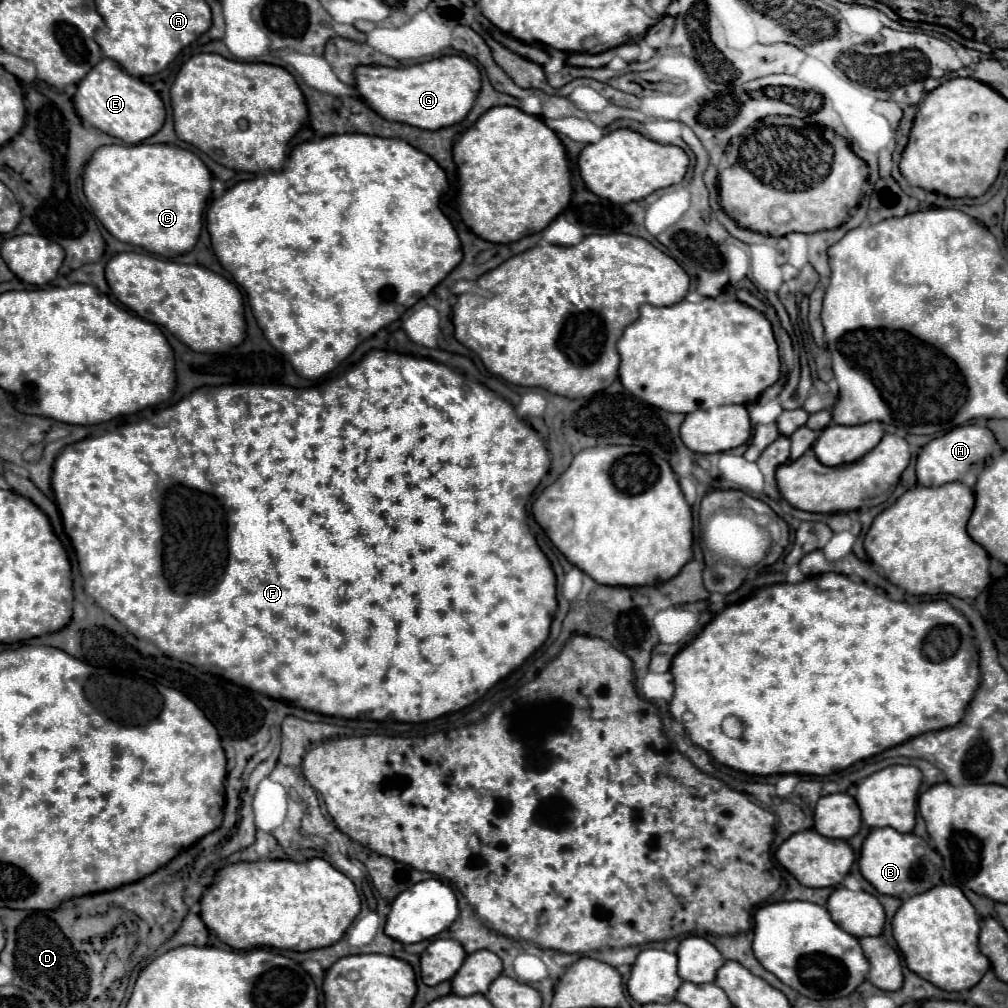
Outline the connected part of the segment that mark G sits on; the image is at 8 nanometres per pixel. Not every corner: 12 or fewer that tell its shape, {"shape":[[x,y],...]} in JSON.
{"shape":[[459,55],[359,67],[357,91],[383,119],[437,131],[481,89]]}

